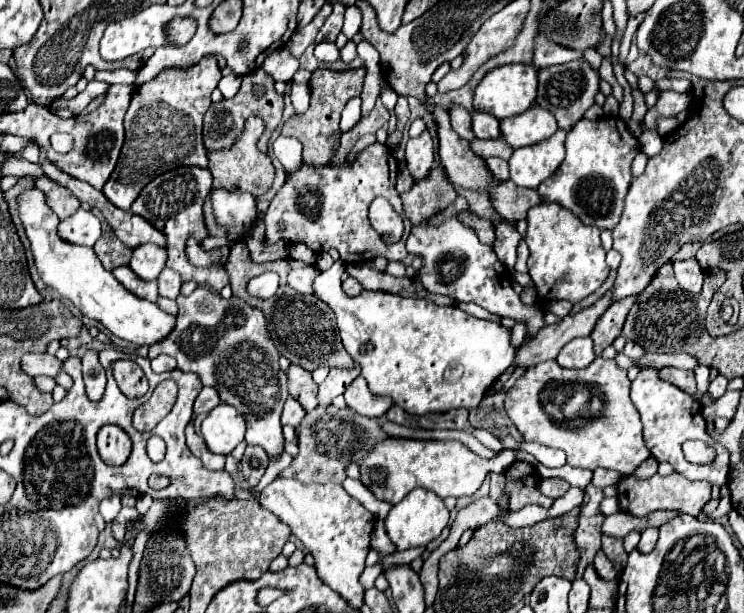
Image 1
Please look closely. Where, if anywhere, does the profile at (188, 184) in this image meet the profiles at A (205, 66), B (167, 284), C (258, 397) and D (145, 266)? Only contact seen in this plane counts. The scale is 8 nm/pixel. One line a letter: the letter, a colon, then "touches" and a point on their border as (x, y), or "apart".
A: touches (161, 174)
B: touches (177, 272)
C: touches (210, 288)
D: touches (167, 257)

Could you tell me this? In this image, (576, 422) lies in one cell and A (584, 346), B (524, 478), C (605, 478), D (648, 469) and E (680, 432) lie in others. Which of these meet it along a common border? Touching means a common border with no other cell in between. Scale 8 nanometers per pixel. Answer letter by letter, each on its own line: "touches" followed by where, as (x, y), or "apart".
A: touches (572, 368)
B: apart
C: touches (610, 469)
D: touches (641, 463)
E: touches (640, 420)

